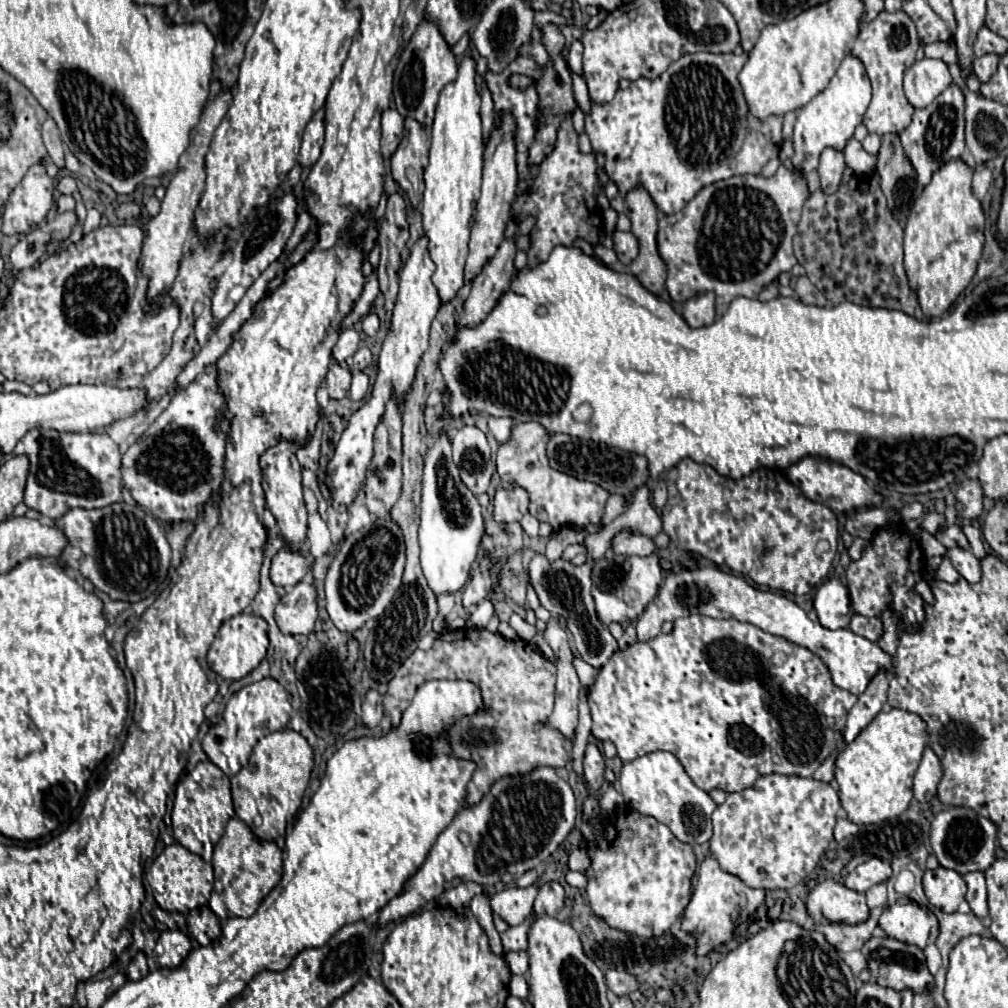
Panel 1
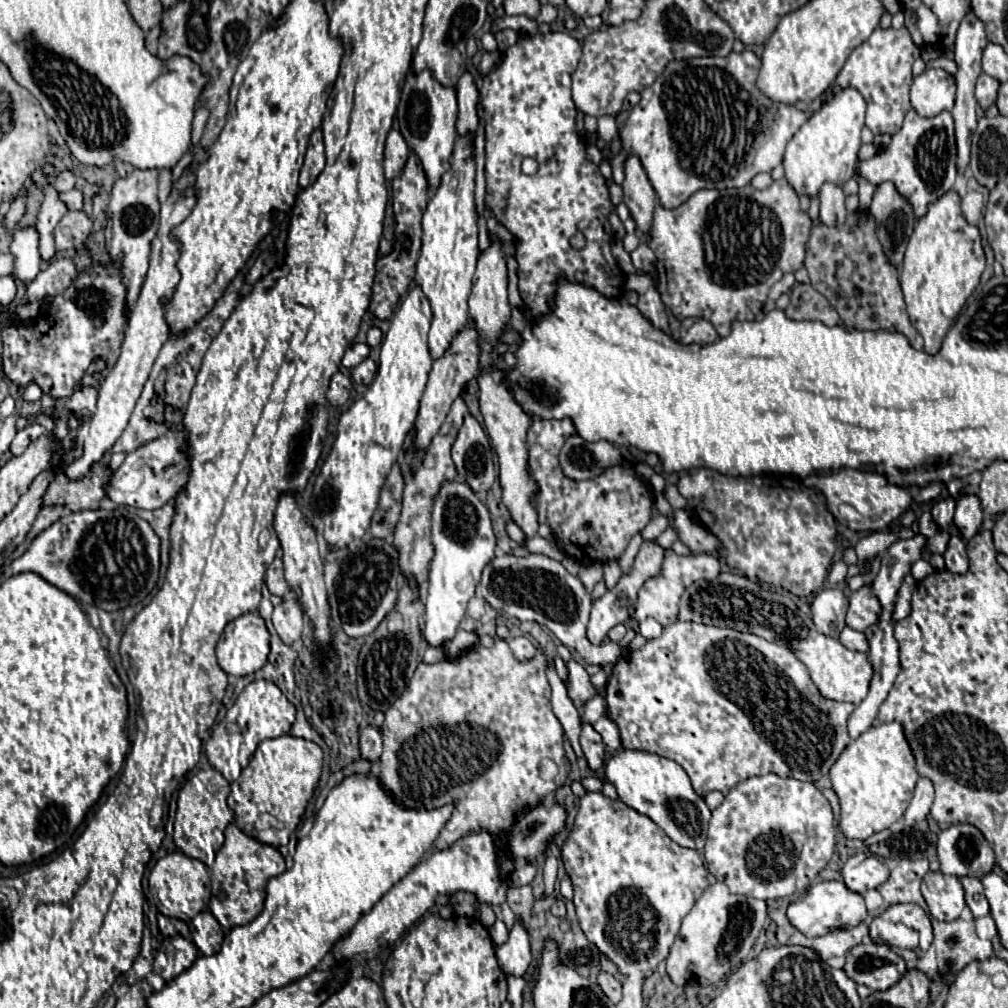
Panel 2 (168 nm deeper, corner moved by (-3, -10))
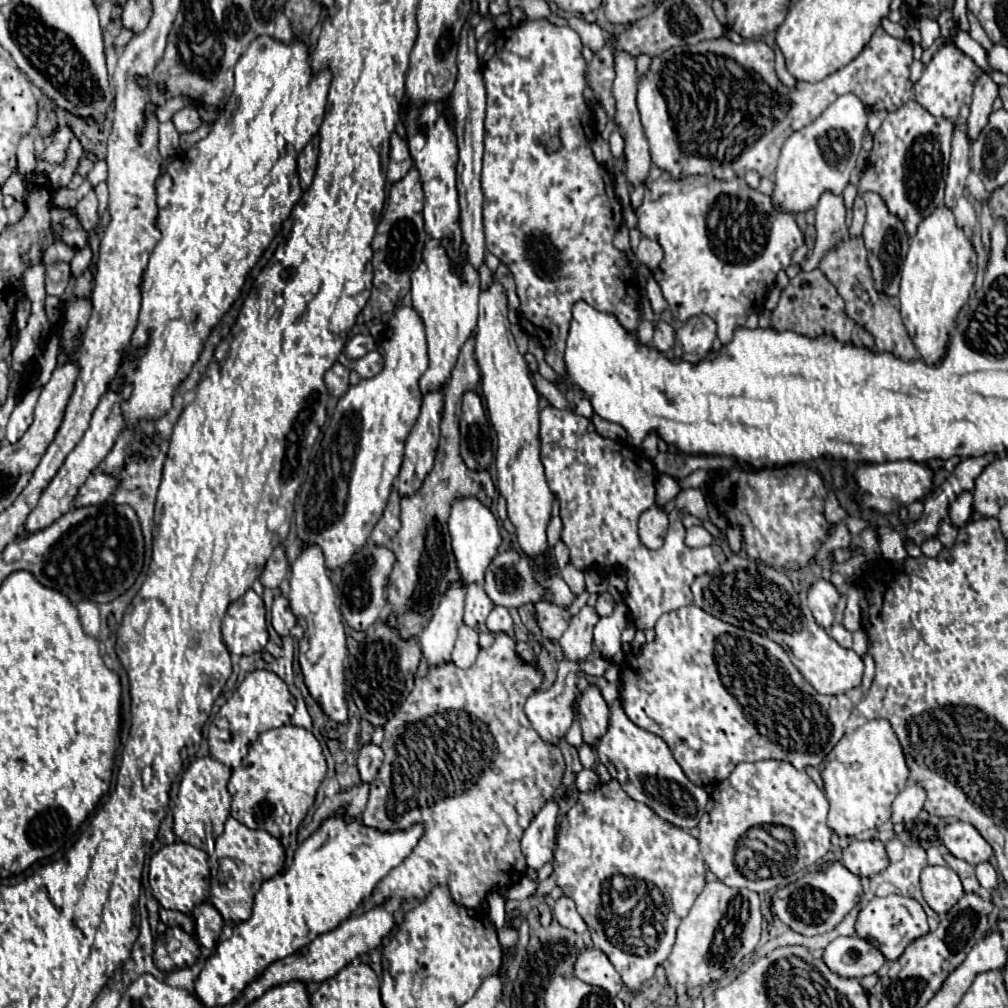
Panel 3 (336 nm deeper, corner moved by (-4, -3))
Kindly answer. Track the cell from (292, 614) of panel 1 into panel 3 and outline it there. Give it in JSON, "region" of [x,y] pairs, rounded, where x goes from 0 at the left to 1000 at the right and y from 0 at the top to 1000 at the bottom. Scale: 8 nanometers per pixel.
{"region":[[[282,590],[272,592],[272,600],[270,600],[270,622],[274,624],[274,628],[278,632],[288,630],[288,624],[294,620],[294,610],[288,604],[288,598]]]}

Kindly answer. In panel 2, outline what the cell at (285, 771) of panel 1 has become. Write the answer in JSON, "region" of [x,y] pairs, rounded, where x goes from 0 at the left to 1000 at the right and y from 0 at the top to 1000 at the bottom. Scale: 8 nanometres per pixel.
{"region":[[[277,730],[271,734],[263,734],[255,740],[247,760],[239,766],[237,774],[233,774],[229,778],[229,788],[227,788],[227,802],[233,806],[233,817],[249,831],[273,839],[279,839],[277,833],[277,825],[275,823],[253,823],[253,813],[257,812],[257,808],[267,806],[273,812],[277,812],[283,821],[287,825],[291,825],[295,821],[295,817],[299,815],[299,810],[305,802],[305,796],[309,794],[313,780],[316,776],[320,764],[320,744],[309,736],[309,734],[301,734],[301,732],[293,732],[293,730]]]}

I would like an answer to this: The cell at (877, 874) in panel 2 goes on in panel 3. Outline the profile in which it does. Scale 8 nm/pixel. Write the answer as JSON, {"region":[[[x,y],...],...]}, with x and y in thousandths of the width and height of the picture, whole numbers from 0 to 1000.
{"region":[[[867,832],[845,834],[837,842],[837,850],[835,850],[835,858],[851,870],[865,870],[875,862],[879,862],[881,856],[883,854],[877,838]]]}

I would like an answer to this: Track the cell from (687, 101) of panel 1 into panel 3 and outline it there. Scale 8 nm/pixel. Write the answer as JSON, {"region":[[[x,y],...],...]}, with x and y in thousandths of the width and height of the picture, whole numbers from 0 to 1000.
{"region":[[[871,27],[863,39],[863,43],[853,51],[851,57],[847,57],[841,64],[837,64],[835,68],[831,68],[829,72],[821,74],[819,78],[812,80],[812,82],[790,82],[788,88],[782,88],[778,86],[772,76],[770,76],[770,70],[768,70],[768,51],[766,47],[762,47],[758,41],[736,41],[734,45],[726,43],[722,37],[716,37],[716,39],[704,39],[704,41],[694,41],[692,45],[679,45],[679,47],[669,47],[669,49],[663,49],[661,53],[653,55],[647,59],[647,64],[643,68],[643,72],[635,78],[633,82],[633,110],[635,110],[635,116],[637,116],[637,126],[639,126],[639,134],[645,142],[645,154],[647,154],[647,162],[665,172],[665,176],[669,178],[677,178],[677,176],[683,176],[683,174],[706,174],[710,178],[726,178],[726,176],[738,176],[740,170],[748,168],[754,172],[754,176],[764,176],[768,174],[768,168],[770,168],[770,162],[772,162],[772,156],[774,156],[774,148],[780,140],[780,136],[784,136],[784,132],[796,128],[798,124],[806,122],[808,120],[808,114],[812,116],[823,102],[827,102],[833,94],[837,92],[847,92],[853,96],[853,100],[857,102],[857,106],[865,112],[865,110],[881,110],[885,112],[887,108],[893,108],[895,104],[899,104],[899,100],[903,100],[906,97],[906,82],[903,80],[903,65],[907,61],[906,47],[903,41],[899,39],[889,39],[885,35],[881,35],[875,27]]]}

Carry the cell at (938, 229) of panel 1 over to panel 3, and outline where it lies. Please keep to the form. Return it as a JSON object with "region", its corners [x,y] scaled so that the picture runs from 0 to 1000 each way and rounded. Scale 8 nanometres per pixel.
{"region":[[[938,203],[927,207],[927,211],[911,223],[909,233],[903,235],[891,297],[895,318],[911,344],[913,354],[921,362],[931,360],[938,350],[940,328],[944,326],[950,309],[958,303],[968,277],[968,259],[970,253],[964,239],[948,223],[944,207],[938,207]]]}

